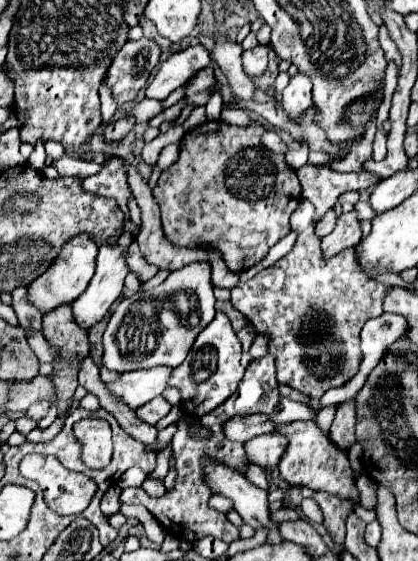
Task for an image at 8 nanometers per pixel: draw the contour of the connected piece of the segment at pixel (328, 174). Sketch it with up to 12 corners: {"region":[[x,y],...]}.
{"region":[[329,166],[295,170],[315,224],[351,190],[381,182],[371,172],[339,174]]}

